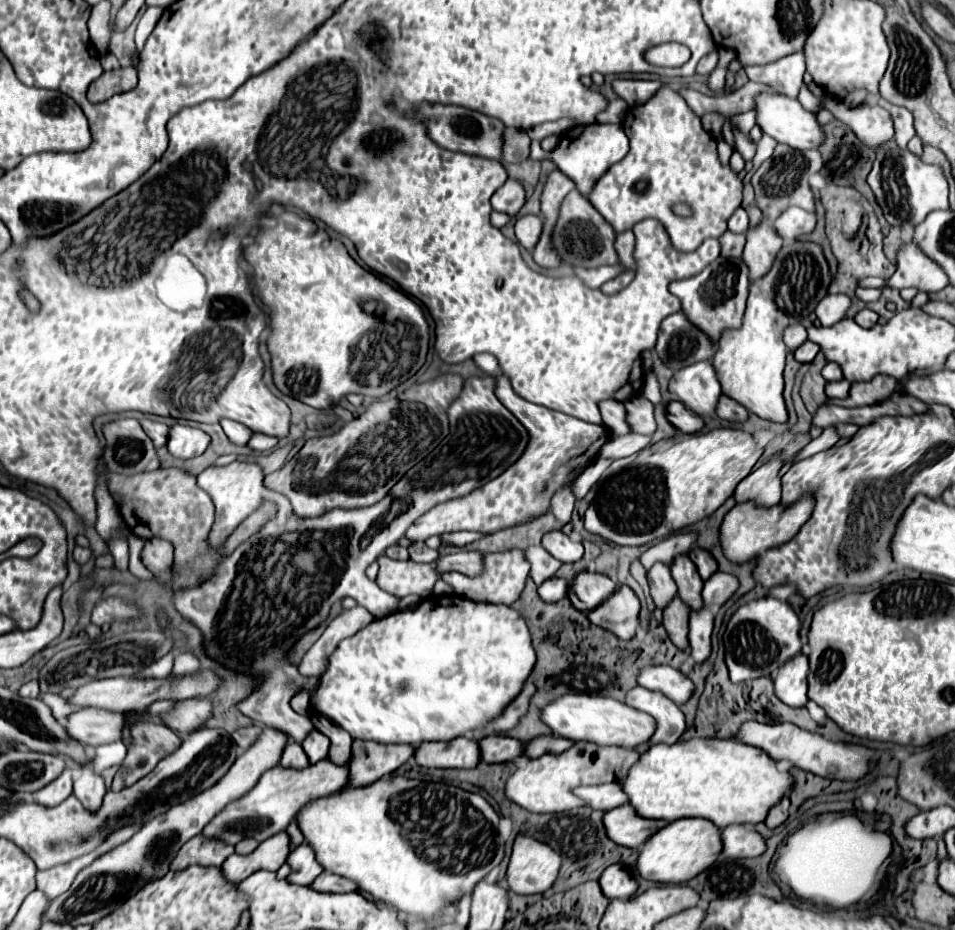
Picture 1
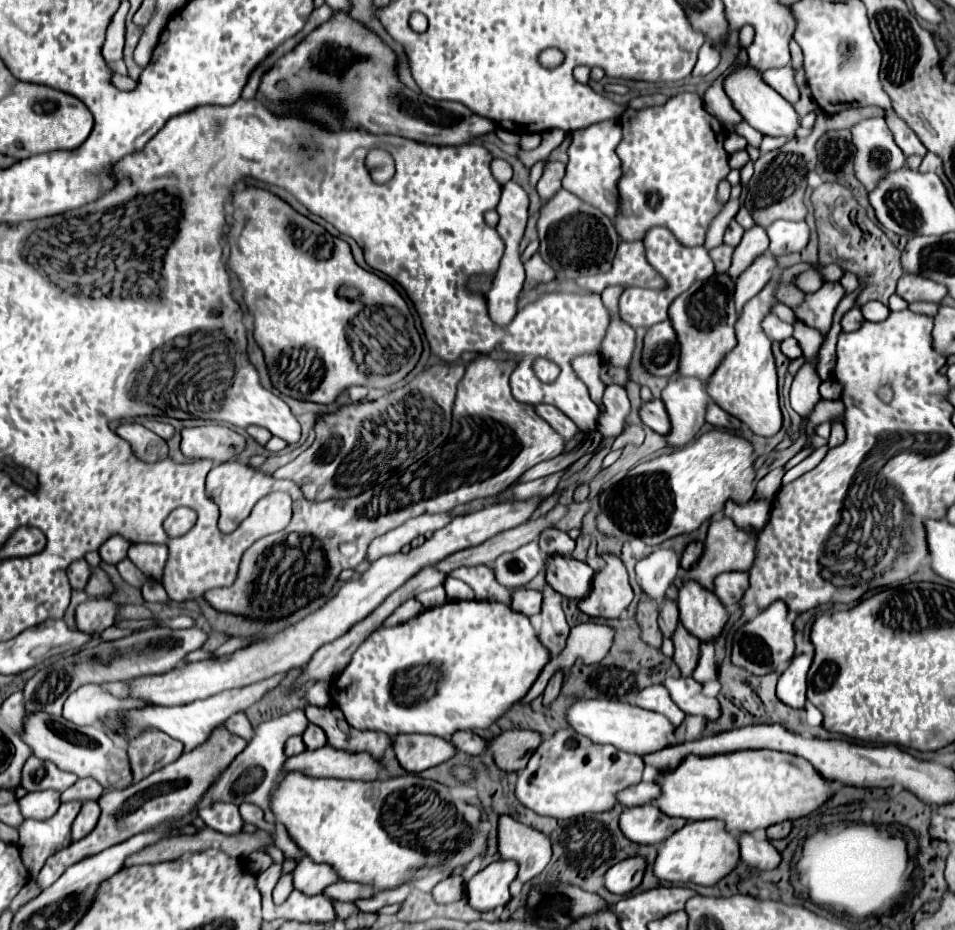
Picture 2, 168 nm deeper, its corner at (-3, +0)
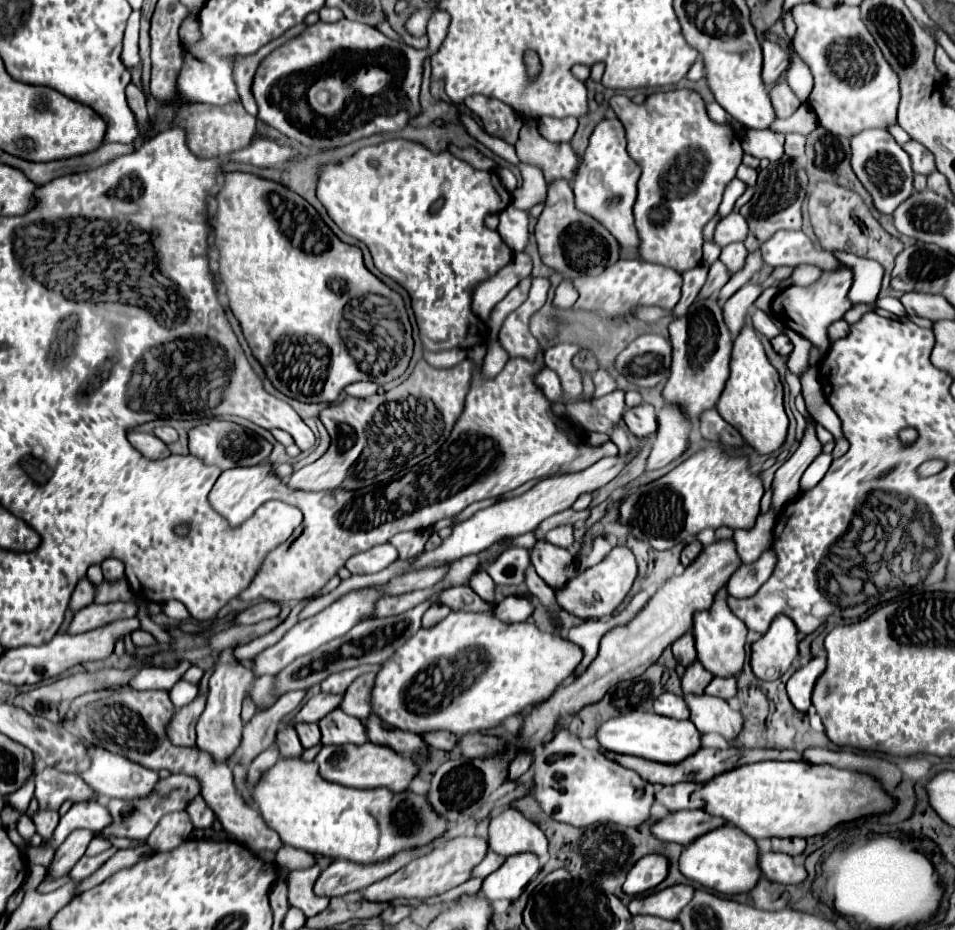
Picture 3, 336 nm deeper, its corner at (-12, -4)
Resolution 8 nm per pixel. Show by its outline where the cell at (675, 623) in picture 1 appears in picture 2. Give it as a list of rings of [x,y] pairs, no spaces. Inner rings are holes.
[[[678,622],[676,632],[672,634],[674,642],[674,660],[682,670],[682,676],[690,676],[698,664],[698,654],[700,654],[700,640],[692,636],[682,622]]]

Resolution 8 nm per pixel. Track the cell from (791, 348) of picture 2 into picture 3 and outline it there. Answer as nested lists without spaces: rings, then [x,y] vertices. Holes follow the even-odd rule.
[[[779,334],[777,338],[773,338],[773,340],[771,340],[771,346],[773,346],[773,350],[775,350],[777,354],[781,354],[781,356],[789,356],[791,350],[793,350],[793,344],[791,344],[791,340],[789,340],[785,334]]]

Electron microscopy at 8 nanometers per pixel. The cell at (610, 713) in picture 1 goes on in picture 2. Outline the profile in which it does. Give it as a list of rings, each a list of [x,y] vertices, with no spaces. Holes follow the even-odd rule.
[[[576,700],[566,710],[566,722],[572,730],[590,738],[596,744],[612,744],[624,752],[638,754],[638,756],[644,756],[668,746],[668,734],[674,730],[670,720],[664,718],[662,714],[656,714],[632,704],[616,702],[616,700]]]

